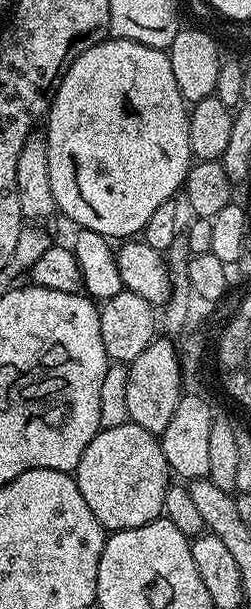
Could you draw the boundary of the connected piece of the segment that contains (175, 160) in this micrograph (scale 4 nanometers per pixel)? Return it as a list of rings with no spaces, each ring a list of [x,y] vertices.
[[[114,37],[104,38],[102,43],[92,43],[63,72],[57,86],[54,88],[53,98],[45,116],[45,124],[47,123],[45,138],[47,152],[49,153],[49,185],[53,185],[56,208],[60,212],[64,211],[76,223],[74,225],[76,228],[101,233],[112,241],[123,241],[128,237],[138,236],[144,225],[149,221],[149,217],[153,217],[153,213],[157,213],[157,208],[160,205],[165,205],[165,201],[176,198],[187,182],[187,173],[193,166],[193,156],[189,145],[190,120],[189,104],[183,98],[181,89],[177,87],[177,77],[173,77],[171,56],[166,50],[157,47],[146,47],[128,39]]]

